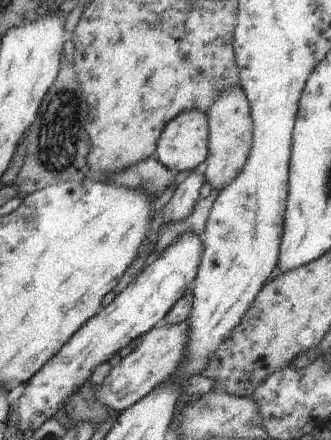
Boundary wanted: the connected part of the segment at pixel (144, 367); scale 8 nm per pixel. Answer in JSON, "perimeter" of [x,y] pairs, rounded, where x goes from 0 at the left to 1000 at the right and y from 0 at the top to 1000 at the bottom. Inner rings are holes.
{"perimeter":[[[565,727],[526,741],[492,736],[459,745],[432,761],[429,782],[387,809],[369,814],[350,832],[338,832],[320,864],[302,877],[287,877],[284,891],[290,891],[296,914],[350,939],[366,939],[393,923],[414,918],[435,900],[453,895],[471,877],[489,873],[508,855],[520,855],[538,841],[538,832],[562,805],[562,791],[556,791],[562,782],[568,782]]]}

